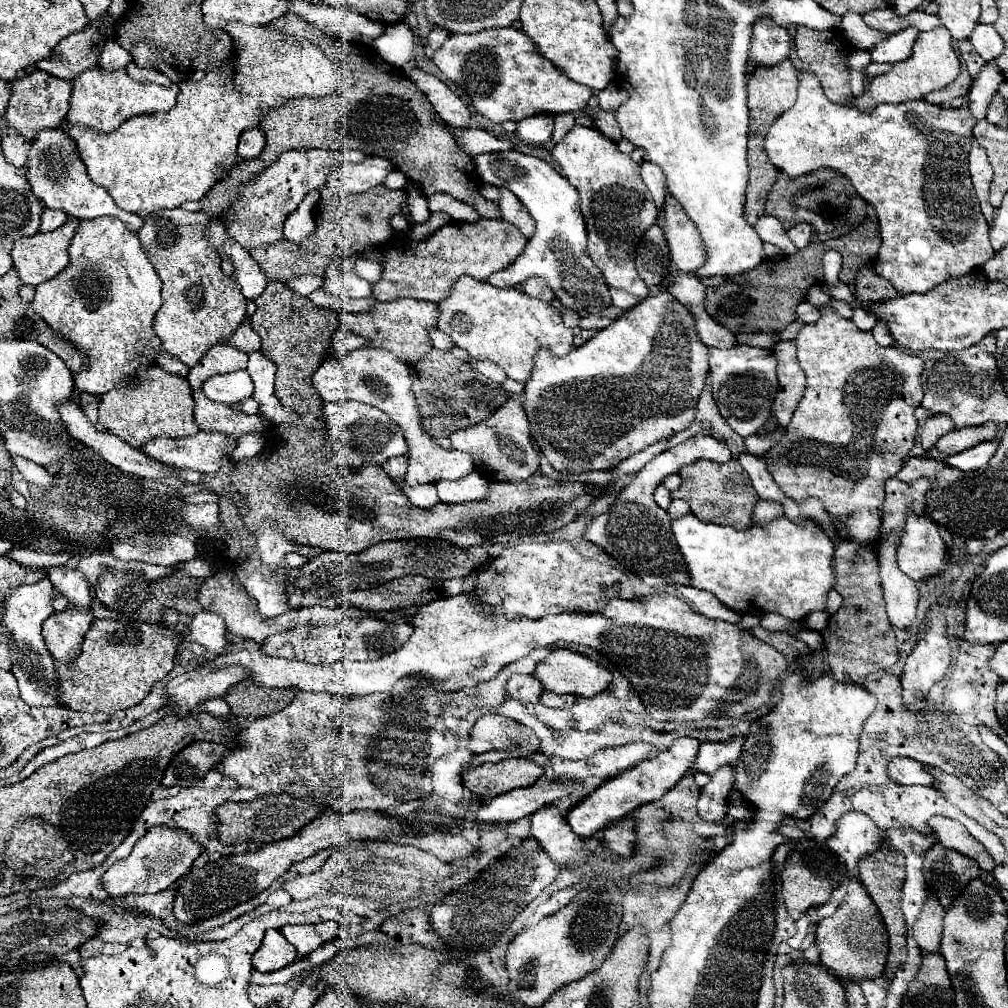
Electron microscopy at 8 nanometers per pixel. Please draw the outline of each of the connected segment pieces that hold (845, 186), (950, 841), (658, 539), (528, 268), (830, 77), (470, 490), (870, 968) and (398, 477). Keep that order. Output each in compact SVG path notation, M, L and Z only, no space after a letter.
M823 169L799 179L787 179L783 173L779 173L777 183L769 191L765 213L777 217L785 229L805 221L813 227L813 241L827 241L849 233L851 227L855 229L865 219L865 209L867 203L851 187L851 181L845 175Z
M931 817L929 819L929 827L933 829L933 833L937 835L939 843L947 849L953 849L961 855L967 855L971 859L977 861L977 865L983 871L993 871L995 863L993 859L987 855L987 851L983 849L981 843L977 843L961 823L947 819L947 817Z
M677 447L651 459L637 473L633 483L627 485L615 497L609 509L595 517L589 529L583 533L583 541L607 551L619 565L635 573L651 587L687 585L687 567L683 567L683 557L679 555L679 547L675 547L675 539L671 535L671 517L653 501L655 487L671 473L677 473Z
M519 151L483 153L473 157L473 163L475 171L485 183L495 187L509 187L525 203L537 223L537 231L529 239L517 263L493 273L487 283L507 289L525 283L529 277L541 277L565 307L571 307L579 313L599 313L607 309L611 305L609 287L601 271L587 255L587 229L575 187L567 183L567 179L561 177L549 163Z
M799 27L795 31L797 55L803 61L803 71L815 75L823 87L823 93L833 103L851 103L851 87L847 83L847 51L839 45L839 37L833 31L811 31L809 27Z
M471 471L459 481L439 481L435 487L443 503L465 503L487 497L489 481L483 479L477 471Z
M849 881L847 897L843 899L843 903L831 919L823 919L817 925L815 939L821 951L821 967L825 967L837 979L849 979L859 983L863 979L877 979L883 975L889 951L887 931L879 909L875 907L875 903L871 903L871 897L867 897L861 881Z
M403 455L403 457L399 457L399 459L389 459L389 461L383 463L381 467L383 467L383 471L393 479L393 483L401 485L401 481L403 481L403 477L405 477L405 471L407 471L407 457Z

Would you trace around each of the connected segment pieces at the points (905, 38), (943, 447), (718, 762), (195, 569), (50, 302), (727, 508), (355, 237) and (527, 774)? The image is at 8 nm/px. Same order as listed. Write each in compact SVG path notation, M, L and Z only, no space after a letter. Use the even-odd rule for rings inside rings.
M913 27L903 29L897 35L881 41L875 49L871 49L871 57L877 63L891 63L891 65L905 61L913 53L913 43L915 43L917 35L919 35L919 31Z
M985 423L979 427L963 427L943 435L937 443L937 449L945 455L955 455L997 437L999 437L999 427L995 423Z
M735 737L733 741L727 743L701 743L689 773L713 775L719 767L737 761L737 757L741 755L741 745L743 745L743 737Z
M193 559L193 561L187 561L187 563L183 563L181 565L181 569L183 571L187 571L191 577L209 577L209 575L213 575L213 571L211 571L211 565L207 563L207 561L203 561L203 559Z
M97 217L97 219L79 221L79 227L77 227L77 231L75 231L75 237L71 239L71 245L69 245L69 265L67 265L59 275L55 275L53 279L37 285L37 287L35 287L35 299L31 301L35 313L37 313L53 331L61 333L67 341L71 341L71 343L77 347L77 351L81 351L83 357L87 359L85 371L75 373L73 379L75 379L75 387L77 387L79 391L87 391L87 393L93 393L93 395L103 395L103 393L119 387L123 381L133 383L133 379L135 379L135 375L139 373L139 369L147 369L147 367L151 367L151 365L157 365L157 357L163 353L163 347L161 347L159 337L157 337L155 331L153 331L153 317L155 317L155 313L161 309L161 303L163 303L163 299L161 299L161 279L159 279L159 275L155 273L155 269L153 269L153 265L149 263L147 255L143 253L137 233L131 231L131 229L127 229L127 225L125 225L123 221L119 221L117 217Z
M699 459L699 461L683 467L679 471L679 475L681 475L683 483L677 491L671 493L671 497L687 501L697 519L701 519L705 523L715 523L715 525L731 525L735 529L751 527L753 507L755 507L759 495L755 493L747 471L743 471L743 467L737 459L731 459L727 463Z
M385 185L373 187L367 193L359 195L347 195L345 199L333 197L321 197L317 203L313 217L315 217L315 233L307 237L307 241L295 245L291 241L279 241L271 247L259 247L251 251L251 257L259 263L261 271L267 275L269 281L283 281L287 283L293 277L301 275L323 275L327 269L327 263L333 257L343 257L351 253L363 253L369 247L379 247L391 239L391 227L389 221L393 215L401 213L405 205L405 191L393 191Z
M511 759L511 767L503 763L485 763L463 773L463 785L483 803L517 787L531 787L543 777L543 769L531 759Z

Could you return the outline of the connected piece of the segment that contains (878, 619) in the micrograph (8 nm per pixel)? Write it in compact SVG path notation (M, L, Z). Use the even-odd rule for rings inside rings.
M843 539L835 549L835 573L835 591L843 597L843 605L835 615L831 615L829 625L821 635L833 677L839 681L859 683L869 673L893 667L899 659L895 633L891 623L887 623L875 549L871 545L857 545L855 541L851 543Z

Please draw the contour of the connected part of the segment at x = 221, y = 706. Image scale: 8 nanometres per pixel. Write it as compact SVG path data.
M223 697L219 699L211 699L207 703L201 705L201 711L209 713L209 715L215 715L215 719L231 719L231 713L229 713L229 707L225 703Z

